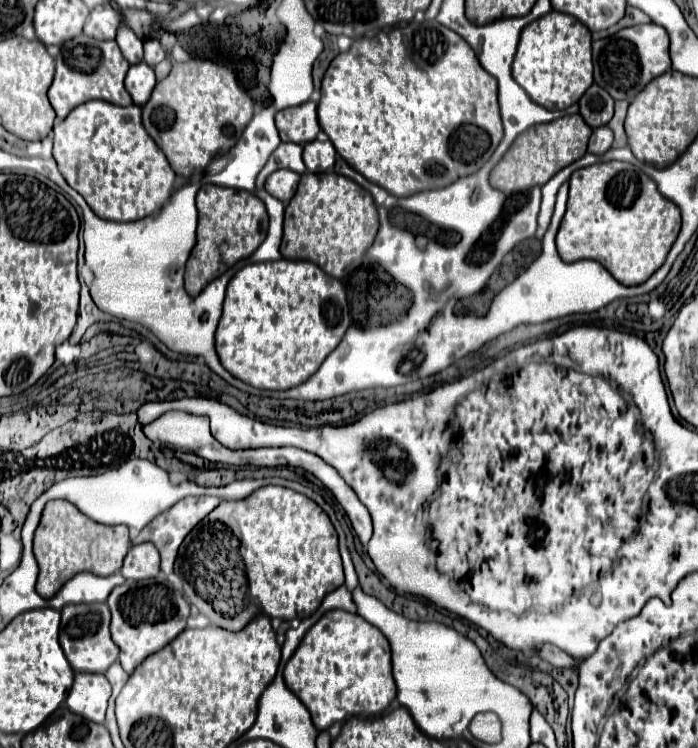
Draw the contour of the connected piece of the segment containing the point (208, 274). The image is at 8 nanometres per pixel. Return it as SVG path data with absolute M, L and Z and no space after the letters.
M202 185L196 197L198 207L198 241L186 265L186 291L196 297L200 291L230 269L236 261L250 257L268 233L268 213L264 203L250 191Z

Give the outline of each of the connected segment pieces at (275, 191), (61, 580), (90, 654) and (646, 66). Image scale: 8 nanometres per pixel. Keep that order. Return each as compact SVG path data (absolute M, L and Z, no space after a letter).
M278 169L274 171L268 181L266 181L266 191L270 195L274 195L276 199L280 199L282 203L288 203L294 193L296 193L296 187L298 187L298 181L300 181L300 175L290 171L290 169Z
M50 501L42 513L42 521L34 535L34 557L40 567L36 591L44 599L52 599L60 587L80 571L108 577L122 567L128 553L128 527L100 525L84 517L70 501Z
M106 603L66 605L60 623L60 647L74 671L106 673L118 657L118 645L110 639L110 609Z
M656 23L634 25L618 31L608 39L594 41L594 83L604 87L612 99L632 101L654 77L670 69L668 55L668 33Z

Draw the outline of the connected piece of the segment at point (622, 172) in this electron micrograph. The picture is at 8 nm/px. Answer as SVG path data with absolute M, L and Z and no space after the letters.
M622 161L596 163L570 177L568 209L556 245L562 261L594 259L622 285L640 285L666 259L680 231L680 209L638 167Z

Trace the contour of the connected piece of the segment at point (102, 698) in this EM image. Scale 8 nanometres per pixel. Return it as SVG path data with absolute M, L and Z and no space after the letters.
M74 675L74 685L66 697L66 707L94 723L104 723L110 699L110 683L104 675Z

